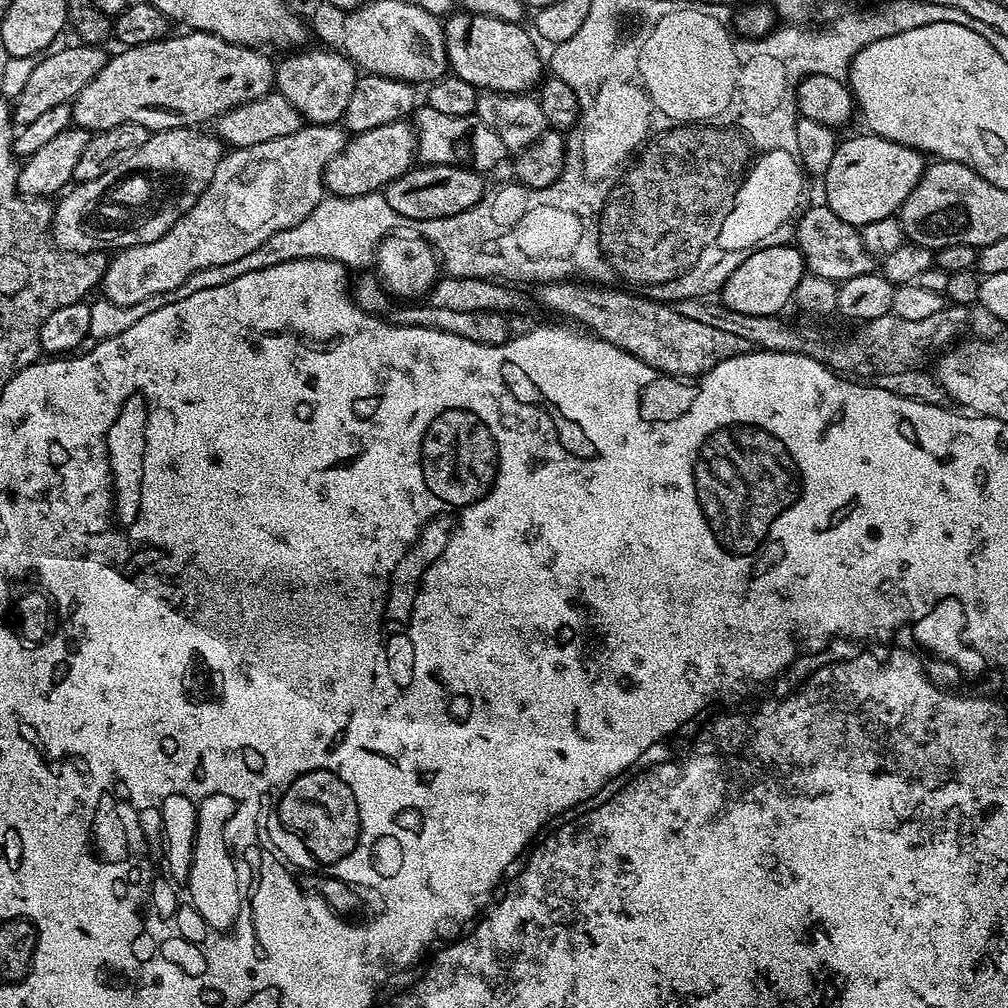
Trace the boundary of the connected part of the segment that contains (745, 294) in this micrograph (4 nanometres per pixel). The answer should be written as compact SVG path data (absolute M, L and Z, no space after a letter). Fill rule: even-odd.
M769 243L748 253L718 289L719 303L738 314L779 317L787 304L793 303L792 295L800 279L806 275L804 259L791 243Z

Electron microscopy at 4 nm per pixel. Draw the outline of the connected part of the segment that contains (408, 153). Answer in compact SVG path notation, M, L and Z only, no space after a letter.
M407 119L378 126L375 130L357 132L345 143L344 149L337 156L332 156L324 171L324 186L334 196L365 196L388 187L391 180L397 180L402 173L413 167L417 159L416 129Z

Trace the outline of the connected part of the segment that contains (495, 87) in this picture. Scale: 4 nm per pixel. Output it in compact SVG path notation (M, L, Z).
M463 10L449 15L443 26L451 75L470 82L478 90L489 92L527 93L541 83L537 41L524 26Z

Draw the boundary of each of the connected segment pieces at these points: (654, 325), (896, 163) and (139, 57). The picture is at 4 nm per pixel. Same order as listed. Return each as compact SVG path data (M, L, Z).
M558 280L552 283L541 283L534 292L534 300L552 312L562 316L569 316L581 329L591 335L626 350L634 358L646 362L654 370L663 372L665 376L677 378L691 378L708 372L718 362L731 356L738 356L741 352L749 351L750 345L742 338L729 331L720 330L716 326L708 326L705 322L696 322L691 318L682 317L672 306L656 300L647 300L644 296L637 296L635 292L619 290L614 286L595 286L588 282L569 282Z
M863 135L841 139L837 143L834 158L830 158L830 166L822 178L823 199L828 208L834 210L842 222L857 226L896 216L926 167L925 157L916 149L890 142L881 136Z
M191 30L183 33L185 36L175 36L169 34L163 40L158 42L150 42L142 46L134 46L133 48L124 48L120 50L117 56L113 55L107 60L102 70L99 70L97 76L85 86L82 91L75 96L71 101L70 107L72 110L72 124L78 128L86 128L89 133L95 134L97 132L105 132L119 124L137 124L143 128L149 129L152 132L165 132L167 128L190 128L193 126L203 125L203 120L208 122L215 121L217 116L221 116L226 110L230 110L234 106L242 106L251 100L257 100L273 91L276 83L276 69L274 67L274 60L267 56L267 51L253 48L246 44L235 44L234 42L226 42L222 38L218 38L209 32L193 32Z

